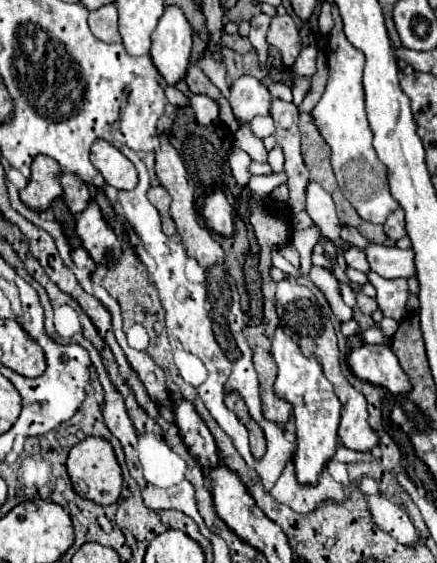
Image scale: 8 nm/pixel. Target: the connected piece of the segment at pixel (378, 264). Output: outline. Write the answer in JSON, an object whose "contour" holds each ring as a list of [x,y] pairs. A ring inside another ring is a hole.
{"contour":[[[343,226],[341,238],[351,242],[355,248],[365,248],[369,266],[379,276],[383,276],[383,278],[411,278],[411,276],[415,276],[413,248],[401,250],[397,246],[393,246],[393,248],[379,246],[369,240],[363,240],[363,236],[359,236],[359,232],[355,232],[355,228],[347,228],[347,226]]]}

